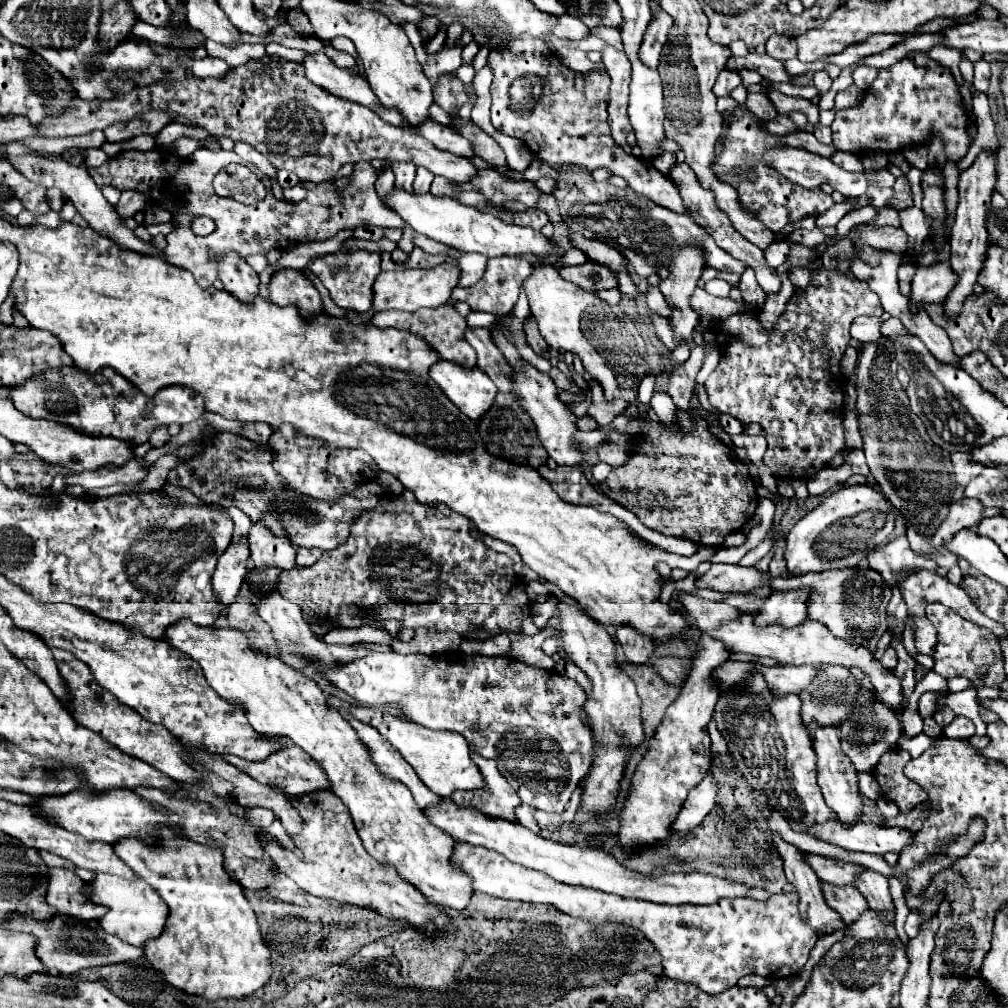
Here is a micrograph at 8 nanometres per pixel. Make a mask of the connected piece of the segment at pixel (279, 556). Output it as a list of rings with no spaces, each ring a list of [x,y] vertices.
[[[260,522],[252,524],[250,530],[250,560],[256,570],[290,570],[296,566],[296,548],[288,538],[274,538],[272,532]]]

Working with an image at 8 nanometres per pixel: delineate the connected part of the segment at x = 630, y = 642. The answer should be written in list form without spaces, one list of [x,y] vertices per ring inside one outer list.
[[[618,626],[616,638],[622,644],[626,660],[632,664],[646,664],[648,658],[654,654],[654,646],[656,646],[654,640],[650,640],[650,636],[636,632],[636,628]]]

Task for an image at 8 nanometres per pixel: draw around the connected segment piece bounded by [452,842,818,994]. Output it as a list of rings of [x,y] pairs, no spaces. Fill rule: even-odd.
[[[454,842],[452,866],[472,878],[474,890],[490,896],[552,904],[558,910],[574,918],[584,918],[592,924],[626,922],[636,926],[662,954],[664,976],[684,984],[696,984],[696,988],[706,994],[720,994],[736,986],[738,978],[746,974],[760,974],[768,980],[794,976],[804,968],[808,952],[818,940],[812,928],[800,920],[798,896],[794,892],[774,894],[764,902],[754,898],[736,898],[720,900],[710,906],[654,904],[646,900],[620,898],[616,894],[584,886],[562,884],[548,878],[544,872],[524,868],[506,860],[498,852],[466,842]]]

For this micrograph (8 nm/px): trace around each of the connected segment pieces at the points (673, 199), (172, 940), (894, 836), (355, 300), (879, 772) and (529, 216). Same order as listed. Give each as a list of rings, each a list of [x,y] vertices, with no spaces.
[[[516,36],[500,44],[500,48],[490,50],[488,54],[488,68],[494,72],[494,80],[490,86],[492,94],[492,124],[496,130],[524,140],[524,144],[530,148],[530,152],[546,162],[552,168],[582,168],[582,170],[594,170],[604,168],[614,176],[620,176],[628,182],[628,186],[640,194],[652,200],[658,206],[664,206],[676,214],[686,214],[686,208],[682,204],[682,198],[674,186],[674,182],[658,172],[656,168],[646,168],[636,156],[628,156],[620,146],[614,144],[608,128],[608,86],[610,76],[600,72],[580,74],[570,68],[566,68],[558,54],[544,46],[544,40],[532,38],[532,36]]]
[[[172,830],[160,832],[160,848],[148,848],[148,844],[140,844],[140,838],[134,836],[132,840],[120,840],[120,844],[112,844],[112,848],[116,850],[116,856],[122,858],[138,878],[146,880],[170,908],[164,932],[144,944],[144,956],[156,970],[164,972],[168,984],[208,1000],[218,1000],[246,998],[268,982],[272,972],[270,950],[264,944],[256,914],[246,902],[240,884],[236,884],[236,880],[232,880],[224,868],[220,848],[186,840],[176,836]]]
[[[826,822],[810,828],[810,834],[818,840],[836,844],[846,850],[870,852],[884,856],[888,852],[900,852],[904,846],[912,844],[914,832],[898,826],[878,826],[858,822],[852,828],[844,828],[840,822]]]
[[[340,250],[336,254],[326,254],[308,264],[308,268],[322,280],[330,298],[348,310],[368,312],[372,304],[372,284],[380,274],[380,254],[378,252],[356,252],[356,250]]]
[[[896,748],[896,750],[886,752],[876,766],[876,780],[880,784],[882,794],[888,800],[896,802],[896,806],[902,812],[914,808],[916,804],[926,800],[926,792],[920,788],[920,784],[916,784],[916,782],[908,780],[908,776],[904,776],[904,766],[910,758],[912,756],[906,750]]]
[[[528,208],[528,210],[520,212],[520,214],[512,212],[512,216],[510,216],[510,222],[514,222],[514,224],[520,224],[520,226],[530,226],[530,228],[534,228],[534,230],[540,230],[542,226],[546,226],[546,224],[548,224],[548,216],[546,216],[542,210]]]

